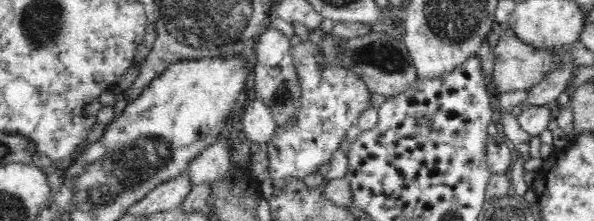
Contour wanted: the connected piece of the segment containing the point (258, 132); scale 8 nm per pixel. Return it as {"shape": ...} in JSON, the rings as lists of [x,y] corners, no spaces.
{"shape":[[[256,96],[254,100],[245,101],[243,114],[243,132],[245,140],[257,147],[261,143],[267,143],[274,136],[277,128],[274,111],[270,109],[268,101],[264,97]]]}

